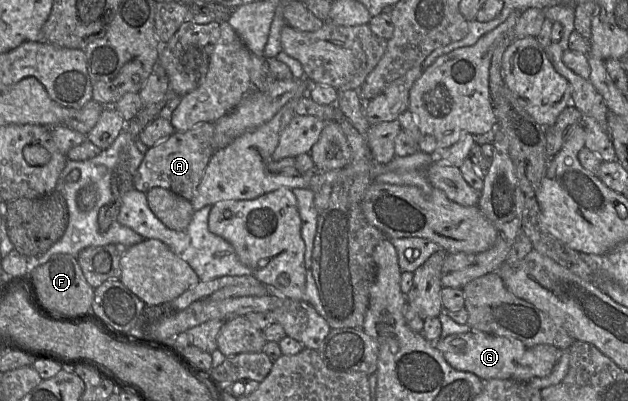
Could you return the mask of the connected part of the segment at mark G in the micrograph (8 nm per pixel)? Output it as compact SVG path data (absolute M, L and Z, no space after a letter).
M472 329L466 333L439 338L433 344L452 368L473 373L482 381L512 379L529 382L534 377L546 377L552 372L562 353L562 350L552 345L527 346L515 338L487 334Z

